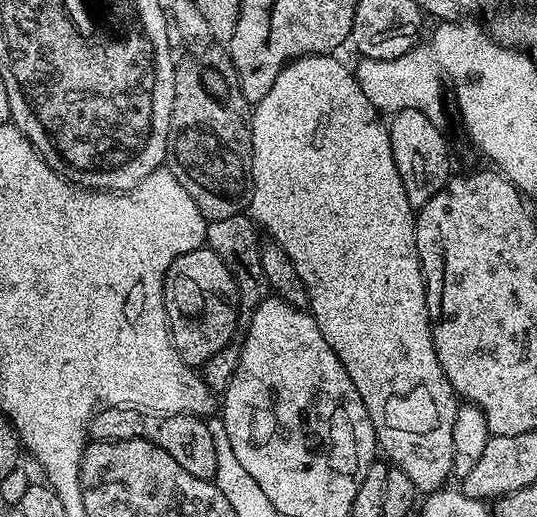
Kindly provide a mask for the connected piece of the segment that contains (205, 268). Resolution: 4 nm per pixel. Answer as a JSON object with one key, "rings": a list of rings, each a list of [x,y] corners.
{"rings":[[[206,247],[194,249],[173,259],[163,280],[163,302],[171,338],[185,364],[202,366],[214,353],[220,353],[232,344],[231,336],[241,316],[239,288],[213,250]]]}

